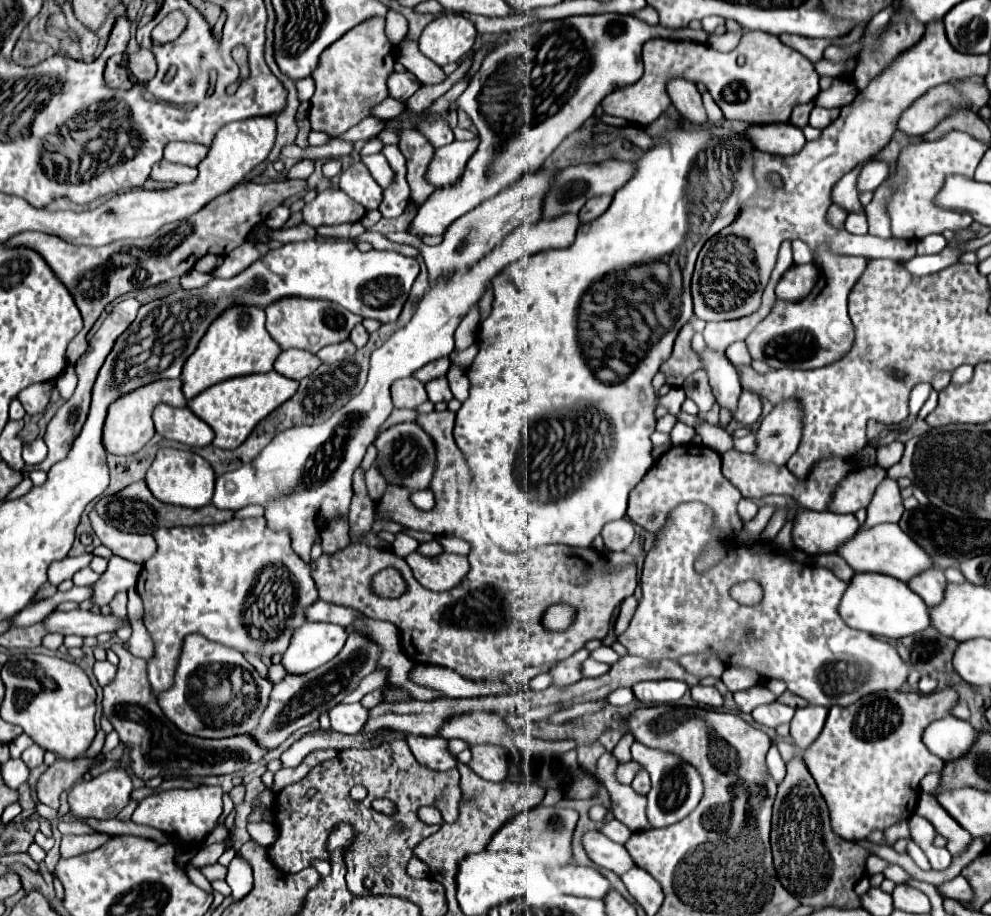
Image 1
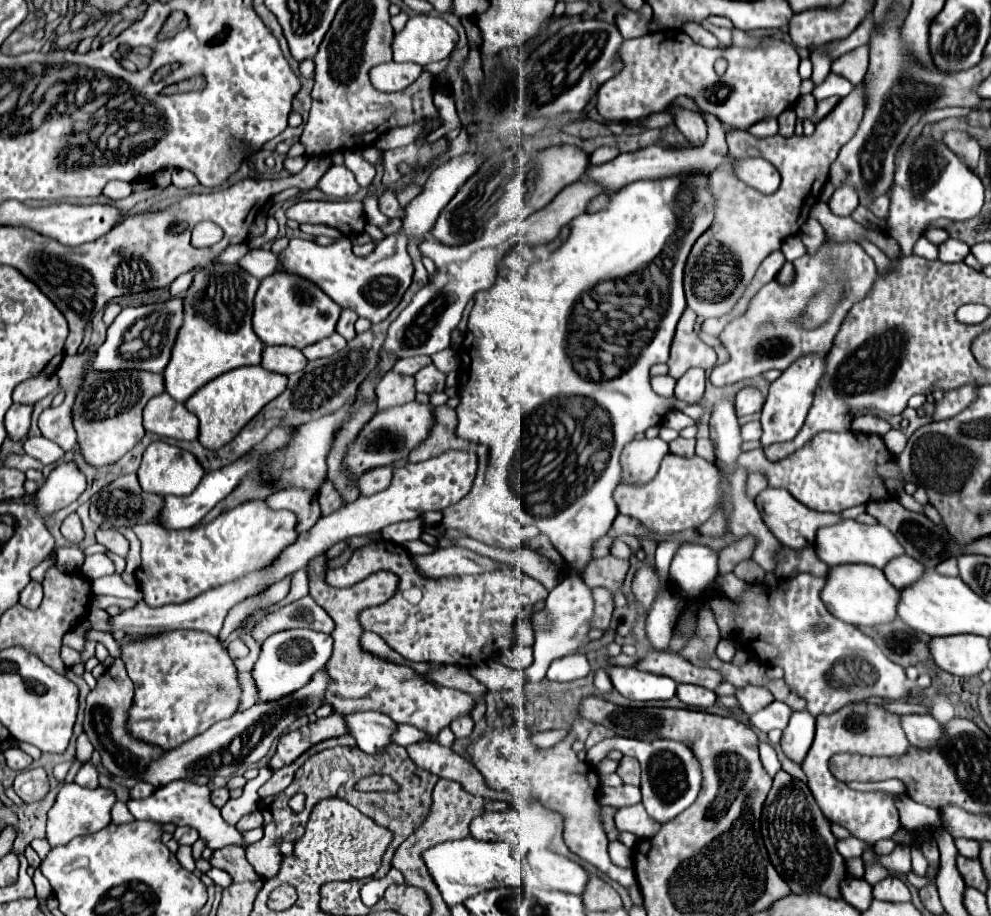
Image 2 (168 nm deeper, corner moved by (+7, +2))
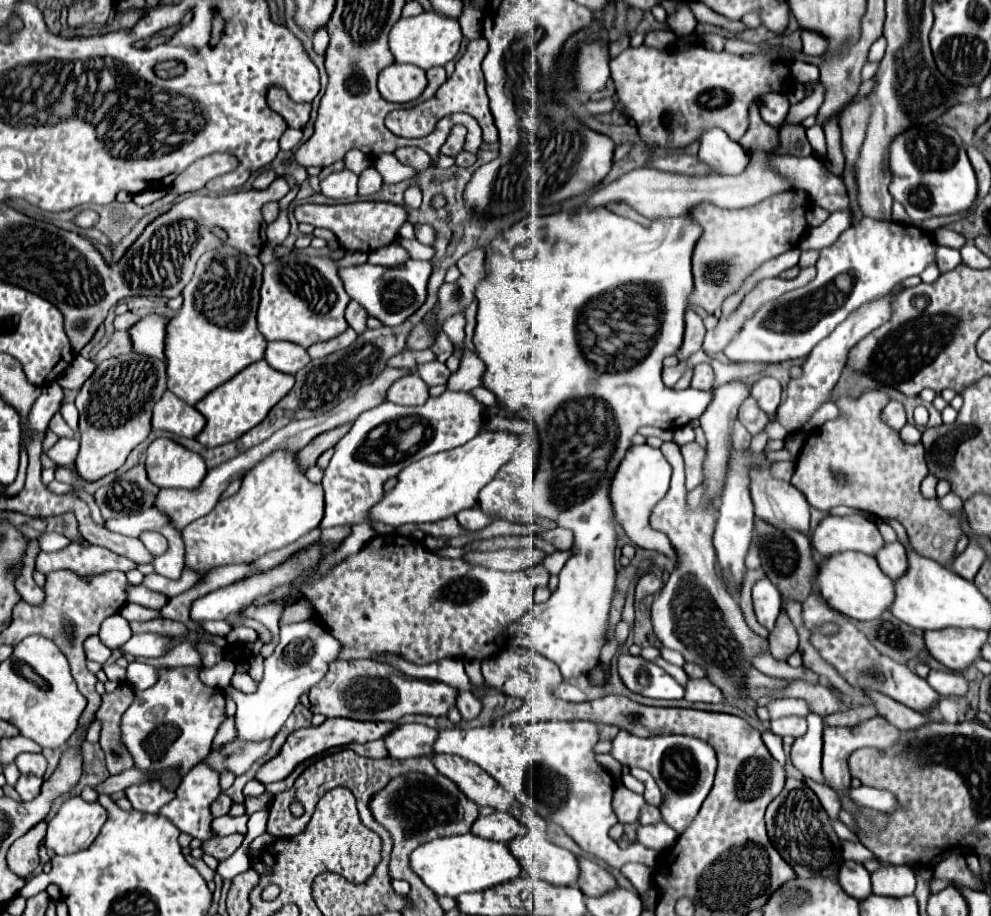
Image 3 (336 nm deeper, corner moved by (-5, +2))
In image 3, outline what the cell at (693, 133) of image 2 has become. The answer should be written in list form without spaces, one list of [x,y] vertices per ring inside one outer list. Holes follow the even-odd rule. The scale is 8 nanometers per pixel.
[[[707,128],[699,144],[699,158],[707,160],[707,164],[715,164],[719,174],[739,174],[749,164],[749,154],[721,128]]]

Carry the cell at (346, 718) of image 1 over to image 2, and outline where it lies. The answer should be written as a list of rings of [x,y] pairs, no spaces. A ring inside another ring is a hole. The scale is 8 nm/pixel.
[[[357,712],[345,716],[349,734],[355,736],[357,746],[367,754],[381,754],[393,742],[391,736],[397,730],[397,724],[379,712]]]

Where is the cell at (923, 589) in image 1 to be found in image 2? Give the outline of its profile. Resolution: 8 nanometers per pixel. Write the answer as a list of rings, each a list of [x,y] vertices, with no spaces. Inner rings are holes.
[[[897,556],[895,560],[891,560],[891,564],[887,564],[887,568],[883,568],[883,574],[895,588],[901,590],[913,584],[923,574],[923,570],[923,564],[919,564],[911,556]]]

